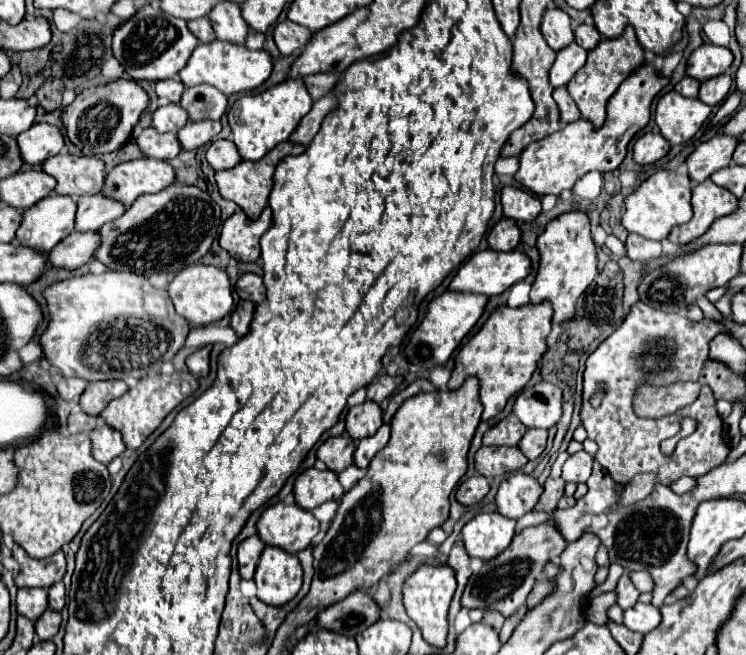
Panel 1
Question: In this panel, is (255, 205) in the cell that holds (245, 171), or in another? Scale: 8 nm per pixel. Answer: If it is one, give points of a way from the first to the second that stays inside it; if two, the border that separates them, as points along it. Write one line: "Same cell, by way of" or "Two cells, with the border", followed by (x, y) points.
Same cell, by way of (239, 179), (241, 201)

